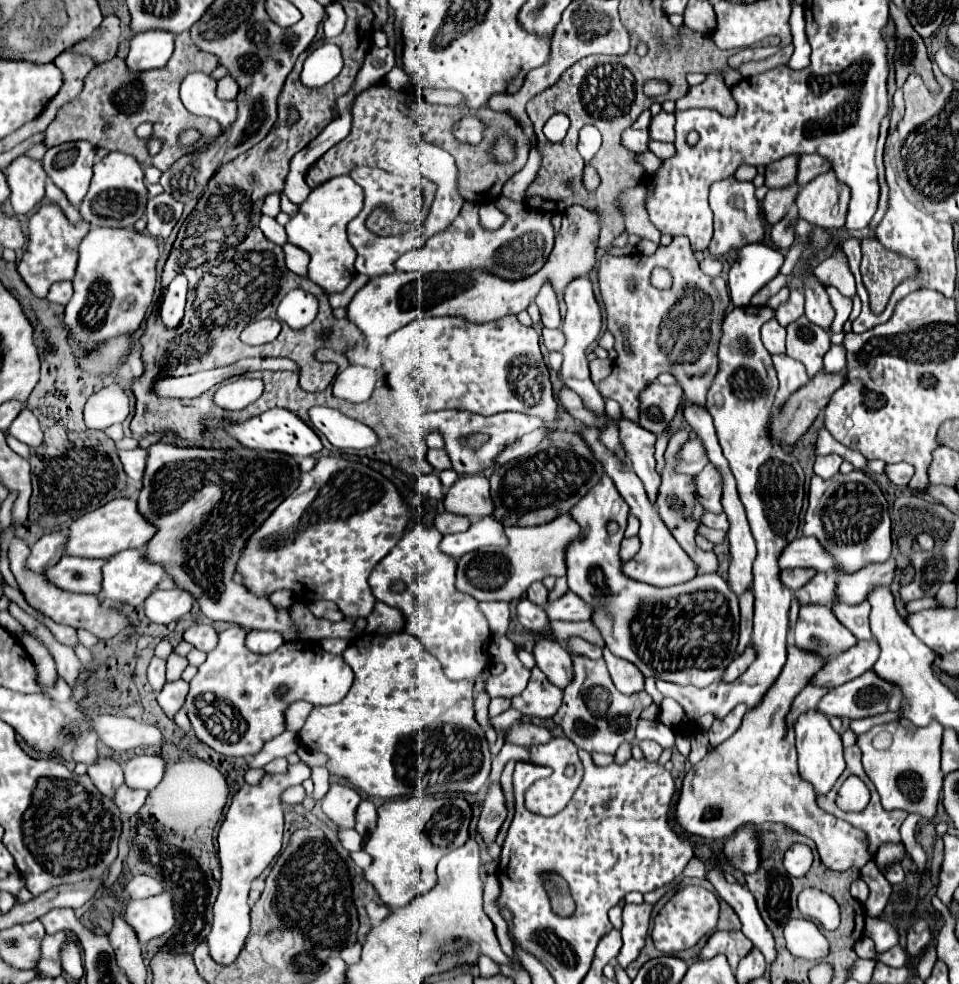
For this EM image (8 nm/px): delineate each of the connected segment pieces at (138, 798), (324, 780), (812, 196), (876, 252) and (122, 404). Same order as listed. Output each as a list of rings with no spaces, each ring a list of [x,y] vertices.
[[[123,785],[123,787],[119,787],[119,791],[115,795],[115,805],[119,807],[121,813],[125,813],[127,817],[133,817],[143,807],[143,801],[147,799],[147,795],[149,795],[149,791],[133,791],[127,785]]]
[[[313,767],[311,769],[311,779],[315,783],[315,791],[313,797],[315,799],[323,799],[327,789],[329,789],[329,771],[325,767]]]
[[[829,171],[801,187],[797,195],[797,209],[811,225],[835,231],[845,225],[849,199],[849,187],[835,179],[835,173]]]
[[[865,237],[861,241],[861,275],[863,283],[869,291],[871,309],[883,311],[893,289],[903,279],[913,279],[919,273],[919,267],[913,259],[907,259],[891,249],[885,249],[877,239]]]
[[[111,383],[111,385],[103,387],[95,395],[91,395],[89,401],[85,403],[85,423],[91,429],[107,429],[109,425],[123,423],[127,419],[127,415],[129,415],[129,395],[117,383]]]

